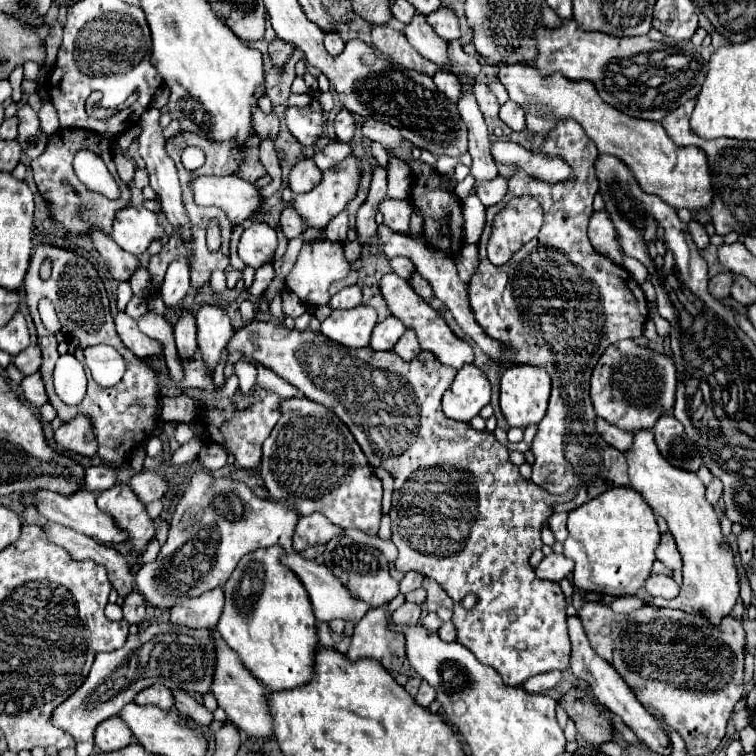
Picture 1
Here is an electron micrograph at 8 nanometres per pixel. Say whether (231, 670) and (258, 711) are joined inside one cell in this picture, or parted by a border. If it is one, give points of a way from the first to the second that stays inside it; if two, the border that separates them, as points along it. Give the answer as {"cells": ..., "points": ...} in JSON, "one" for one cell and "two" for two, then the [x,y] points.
{"cells":"one","points":[[254,695]]}

